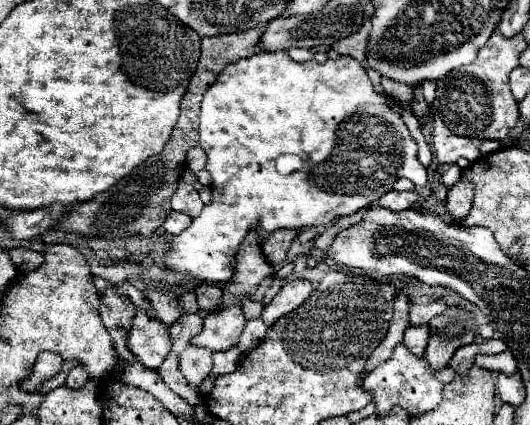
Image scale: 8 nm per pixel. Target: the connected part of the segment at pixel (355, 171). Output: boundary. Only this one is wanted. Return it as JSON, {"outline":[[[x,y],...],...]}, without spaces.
{"outline":[[[273,51],[273,53],[257,53],[251,55],[247,59],[239,59],[237,63],[227,65],[217,81],[211,85],[211,89],[203,95],[203,103],[201,103],[201,125],[199,125],[199,133],[201,133],[201,147],[207,153],[207,165],[205,169],[211,173],[213,183],[211,183],[211,193],[213,193],[213,201],[211,205],[203,207],[201,215],[193,219],[191,227],[185,229],[183,233],[173,237],[173,245],[171,251],[165,257],[165,265],[171,269],[177,269],[181,273],[189,273],[199,281],[207,281],[207,283],[223,283],[229,281],[233,277],[233,269],[231,269],[231,259],[237,255],[241,241],[245,239],[247,231],[251,227],[259,227],[259,235],[261,239],[267,237],[267,233],[273,233],[277,229],[303,229],[303,227],[319,227],[319,225],[329,225],[333,223],[337,217],[343,215],[353,215],[363,207],[369,207],[373,203],[377,203],[387,191],[393,189],[393,183],[401,177],[413,181],[417,187],[425,187],[427,185],[427,171],[425,167],[419,163],[417,159],[417,143],[411,137],[407,125],[403,123],[401,115],[397,115],[389,103],[387,103],[387,95],[385,93],[377,93],[373,89],[373,83],[367,77],[367,71],[363,69],[363,65],[353,59],[353,57],[339,57],[337,61],[327,59],[325,63],[317,63],[313,61],[305,61],[305,63],[297,63],[293,61],[287,51]]]}

